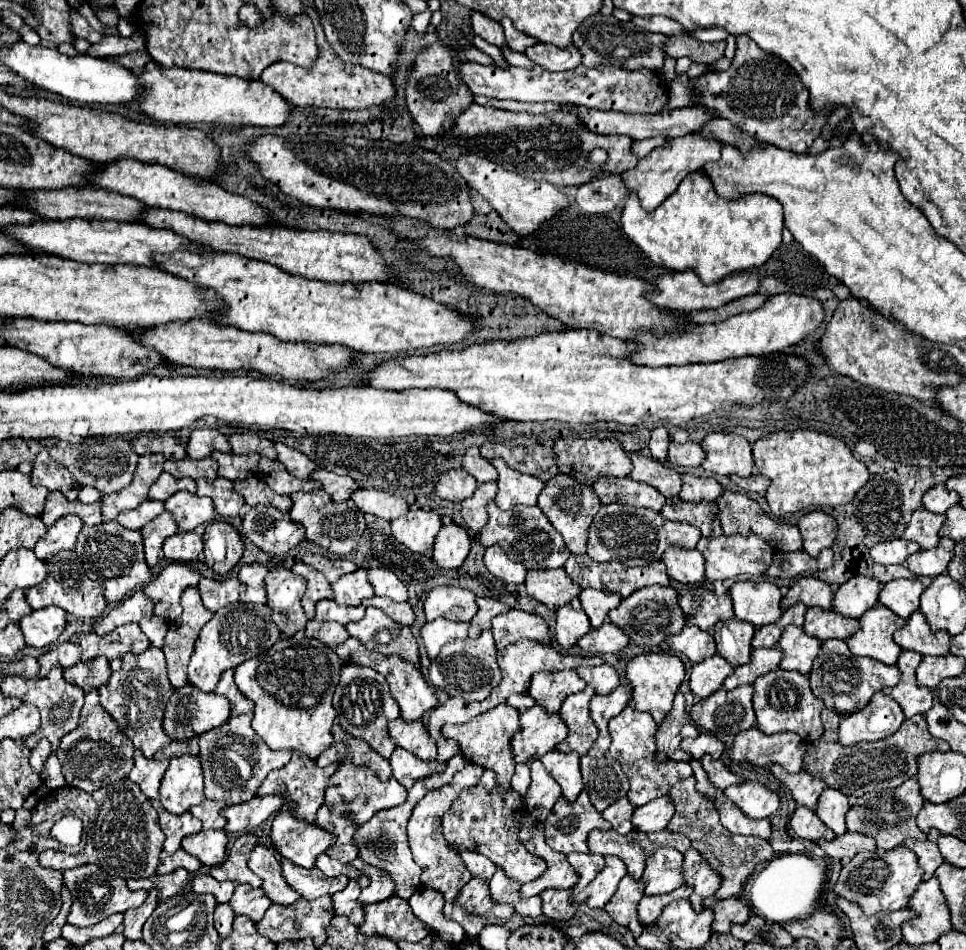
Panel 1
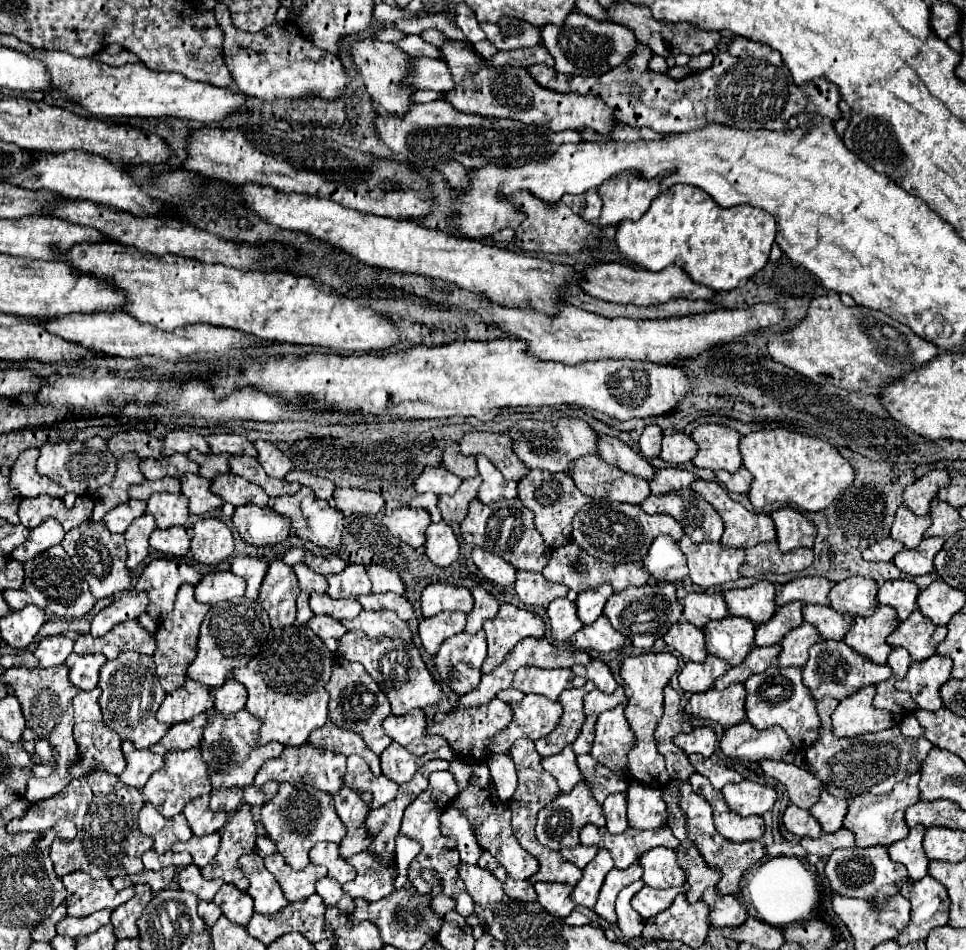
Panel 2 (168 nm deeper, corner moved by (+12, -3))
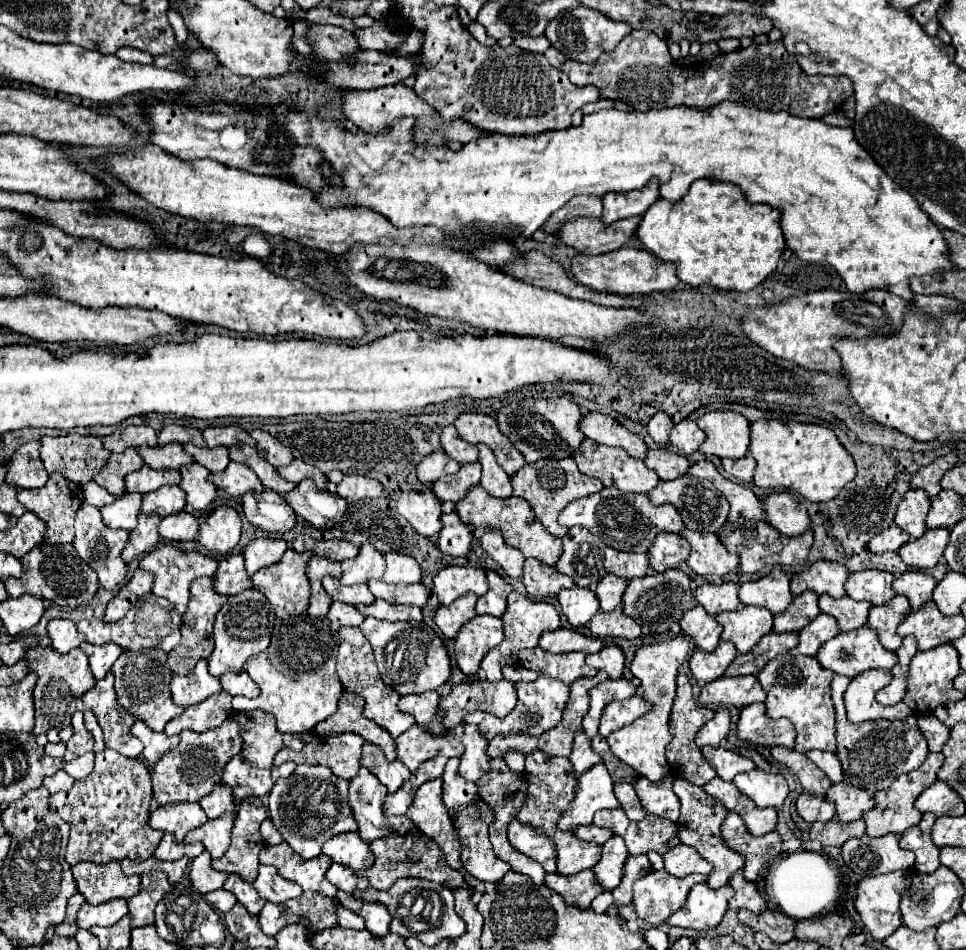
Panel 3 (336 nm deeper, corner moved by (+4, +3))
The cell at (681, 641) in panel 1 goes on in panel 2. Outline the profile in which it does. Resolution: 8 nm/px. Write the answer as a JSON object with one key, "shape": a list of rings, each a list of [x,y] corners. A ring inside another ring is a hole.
{"shape":[[[678,621],[674,623],[668,633],[664,635],[664,641],[670,649],[680,653],[686,661],[696,661],[702,663],[706,659],[706,647],[704,647],[704,635],[698,627],[694,627],[688,621]]]}

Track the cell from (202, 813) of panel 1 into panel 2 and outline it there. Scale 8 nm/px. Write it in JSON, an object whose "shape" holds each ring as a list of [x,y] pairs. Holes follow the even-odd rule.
{"shape":[[[208,797],[202,799],[192,799],[190,803],[186,803],[184,807],[184,815],[188,819],[190,829],[194,831],[194,835],[208,835],[208,833],[216,833],[224,827],[226,823],[226,815],[222,813],[212,813],[208,809]]]}

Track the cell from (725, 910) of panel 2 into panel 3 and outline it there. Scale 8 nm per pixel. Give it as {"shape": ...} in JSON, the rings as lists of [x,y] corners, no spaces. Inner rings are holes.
{"shape":[[[738,869],[730,877],[730,885],[734,889],[734,897],[730,899],[730,909],[742,909],[742,907],[746,907],[752,913],[762,913],[762,909],[766,909],[764,895],[756,887],[756,883],[744,879],[744,871],[742,869]]]}

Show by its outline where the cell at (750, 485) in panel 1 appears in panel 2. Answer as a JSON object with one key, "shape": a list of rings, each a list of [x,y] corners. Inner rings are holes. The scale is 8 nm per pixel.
{"shape":[[[740,467],[736,473],[718,471],[716,477],[728,491],[734,491],[734,493],[748,493],[750,483],[752,483],[752,475],[744,467]]]}

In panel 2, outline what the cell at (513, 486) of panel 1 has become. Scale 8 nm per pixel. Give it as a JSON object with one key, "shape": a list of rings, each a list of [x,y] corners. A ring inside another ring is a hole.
{"shape":[[[476,457],[476,461],[478,461],[480,477],[482,477],[482,485],[478,489],[478,499],[482,503],[490,505],[500,499],[516,499],[518,497],[516,481],[504,479],[502,473],[486,457]]]}

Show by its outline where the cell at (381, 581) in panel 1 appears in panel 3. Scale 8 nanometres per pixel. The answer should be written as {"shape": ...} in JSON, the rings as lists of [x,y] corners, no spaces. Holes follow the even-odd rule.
{"shape":[[[386,553],[386,583],[418,583],[420,577],[422,571],[414,557],[404,553]]]}

